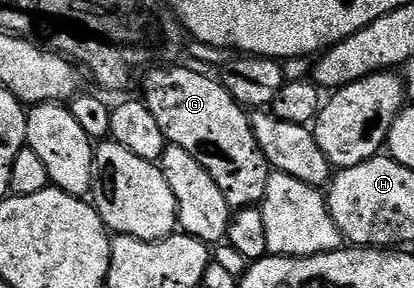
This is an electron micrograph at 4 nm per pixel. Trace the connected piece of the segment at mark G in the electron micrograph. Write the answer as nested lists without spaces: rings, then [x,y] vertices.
[[[160,65],[143,76],[145,79],[142,102],[150,109],[150,113],[154,113],[165,140],[179,149],[186,150],[190,156],[197,159],[206,169],[206,173],[217,183],[232,209],[255,208],[263,204],[270,168],[268,158],[261,153],[258,141],[254,137],[249,112],[234,101],[234,97],[225,89],[219,78],[212,76],[211,79],[200,71],[176,66],[180,65]]]

